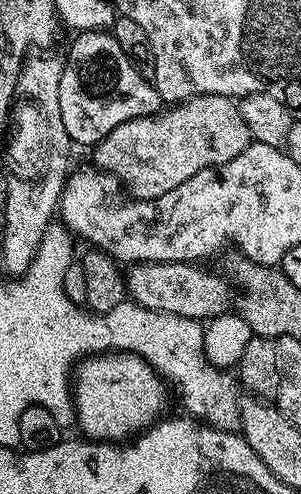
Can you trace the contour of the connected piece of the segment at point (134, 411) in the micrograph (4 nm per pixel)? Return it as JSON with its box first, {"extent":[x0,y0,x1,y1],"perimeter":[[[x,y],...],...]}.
{"extent":[74,353,168,443],"perimeter":[[[101,353],[83,358],[74,369],[76,421],[89,441],[124,443],[161,420],[168,397],[159,373],[134,353]]]}

